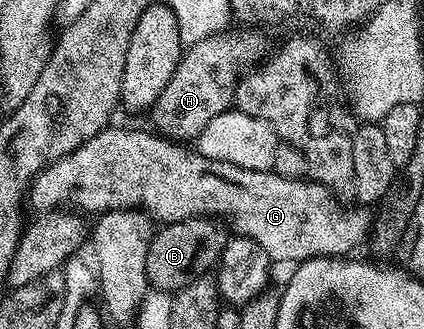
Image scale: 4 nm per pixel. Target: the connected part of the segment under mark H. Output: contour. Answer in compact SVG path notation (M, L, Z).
M239 30L243 31L237 32L236 35L220 33L205 37L183 51L173 77L169 77L169 85L165 85L165 93L157 97L149 112L152 123L150 126L158 134L172 141L198 140L201 129L205 129L205 125L209 125L213 117L232 106L235 70L238 67L250 68L258 64L265 55L263 39L253 32L256 30Z

